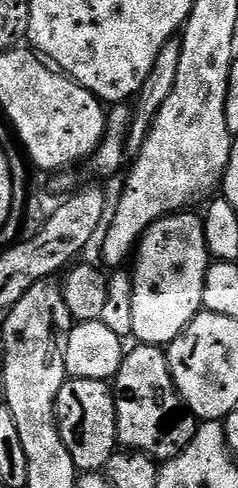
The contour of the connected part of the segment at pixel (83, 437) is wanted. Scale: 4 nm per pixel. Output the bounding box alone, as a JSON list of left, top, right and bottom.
[56,378,117,471]

